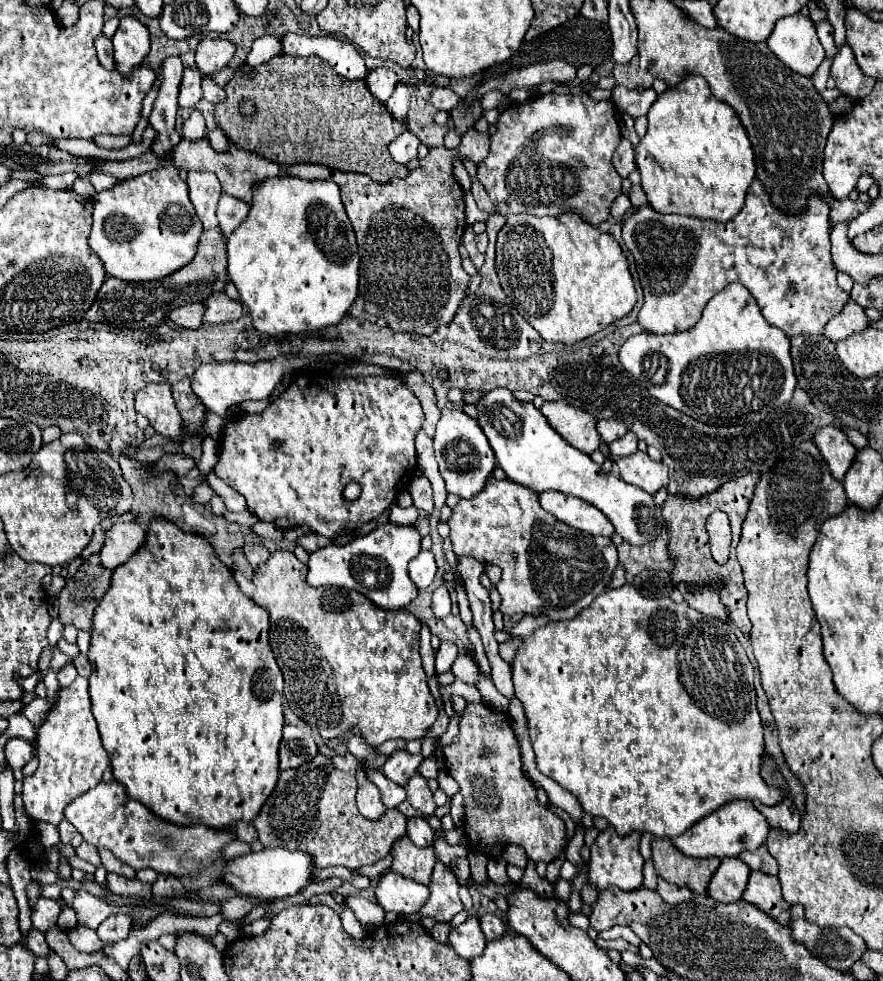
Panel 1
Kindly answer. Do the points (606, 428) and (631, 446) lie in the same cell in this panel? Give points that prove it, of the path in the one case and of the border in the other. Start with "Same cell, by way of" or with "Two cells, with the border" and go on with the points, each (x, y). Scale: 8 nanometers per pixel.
Two cells, with the border (607, 445), (611, 444), (614, 440), (619, 440), (620, 438), (623, 438), (629, 431)

